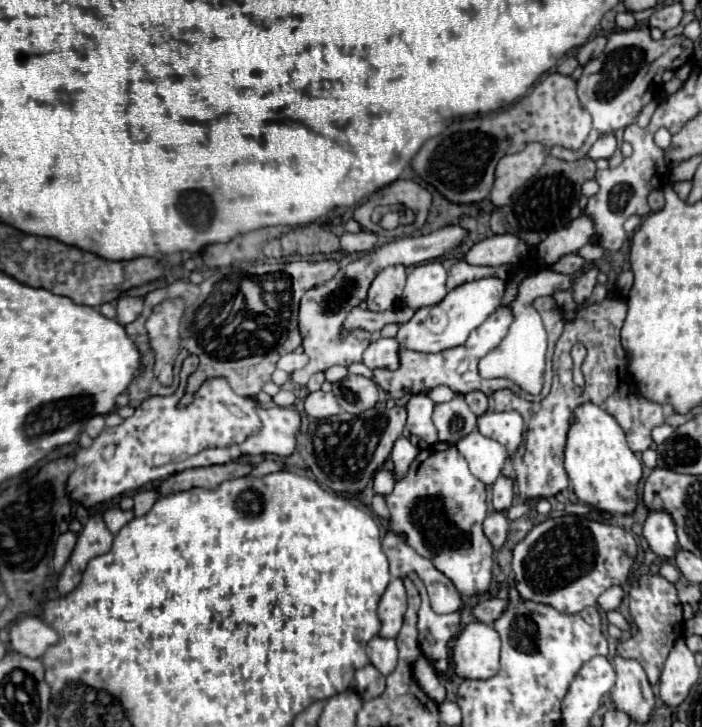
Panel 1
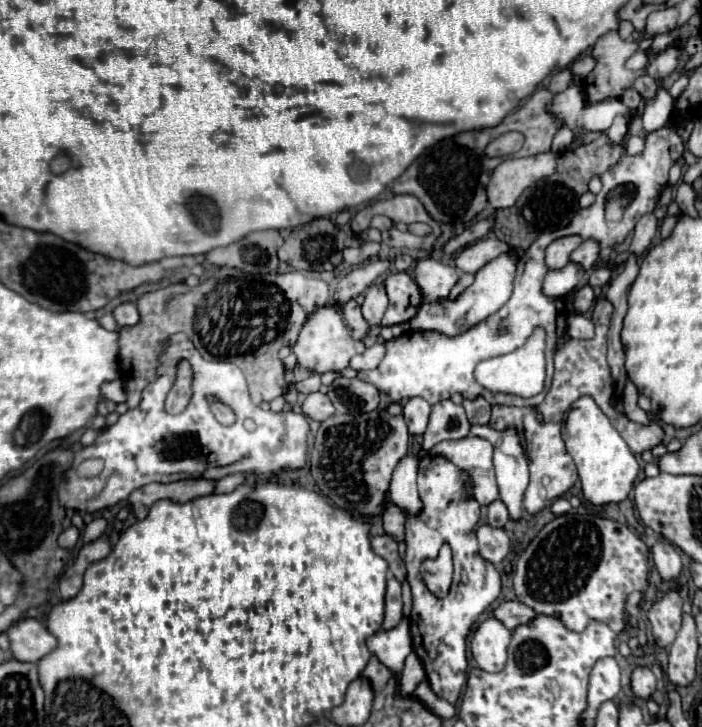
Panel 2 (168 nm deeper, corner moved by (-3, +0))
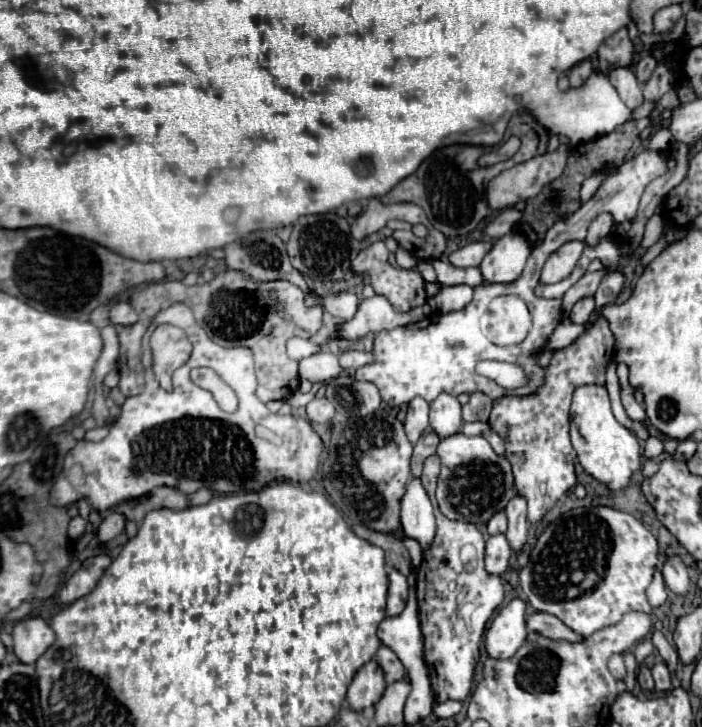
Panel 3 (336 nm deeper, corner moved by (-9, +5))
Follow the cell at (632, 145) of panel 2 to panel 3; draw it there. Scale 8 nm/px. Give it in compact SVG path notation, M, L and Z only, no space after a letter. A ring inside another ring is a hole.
M659 129L647 143L647 149L653 149L653 151L667 151L671 149L671 145L675 143L673 135L669 135L667 129Z

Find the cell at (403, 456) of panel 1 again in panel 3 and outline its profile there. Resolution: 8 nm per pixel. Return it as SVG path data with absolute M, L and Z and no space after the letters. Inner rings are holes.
M411 477L401 497L401 527L407 537L413 537L421 547L429 547L435 535L435 515L431 499L419 477Z

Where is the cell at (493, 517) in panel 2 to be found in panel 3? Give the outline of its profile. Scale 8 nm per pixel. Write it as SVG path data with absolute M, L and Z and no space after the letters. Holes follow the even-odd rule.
M497 511L497 513L489 519L487 529L489 529L489 535L505 533L505 531L507 531L507 515L505 515L505 511Z

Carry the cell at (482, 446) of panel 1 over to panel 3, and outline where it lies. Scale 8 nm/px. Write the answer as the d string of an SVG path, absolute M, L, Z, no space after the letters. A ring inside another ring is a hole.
M463 433L441 439L437 455L443 463L437 485L437 503L445 517L469 523L487 523L497 511L505 509L515 495L511 463L497 455L485 437L467 437Z

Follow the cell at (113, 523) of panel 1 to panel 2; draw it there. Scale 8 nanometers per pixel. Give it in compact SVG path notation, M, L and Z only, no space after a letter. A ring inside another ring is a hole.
M95 518L95 520L93 520L91 524L87 524L85 530L83 530L83 544L89 544L89 542L97 540L97 538L105 532L105 528L107 528L107 522L105 522L103 518Z

